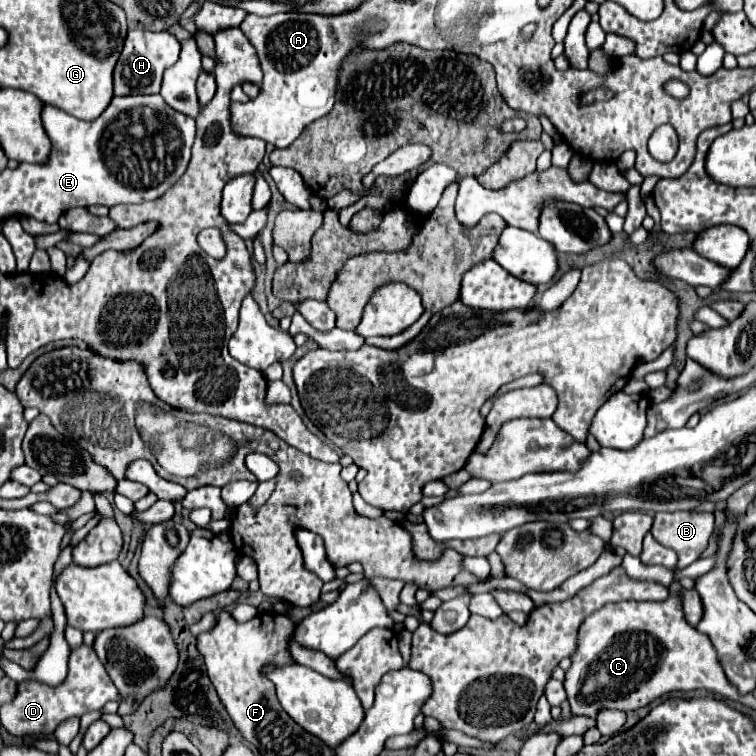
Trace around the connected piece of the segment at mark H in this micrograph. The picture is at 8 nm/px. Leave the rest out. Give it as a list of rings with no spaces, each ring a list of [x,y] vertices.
[[[129,31],[125,39],[125,47],[117,61],[113,81],[115,81],[115,95],[145,95],[145,93],[159,93],[163,71],[177,63],[181,53],[181,41],[175,35],[163,31]]]

